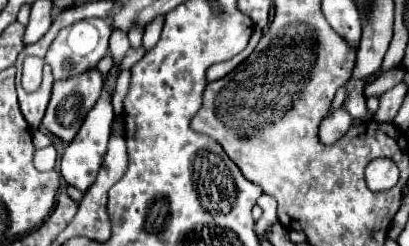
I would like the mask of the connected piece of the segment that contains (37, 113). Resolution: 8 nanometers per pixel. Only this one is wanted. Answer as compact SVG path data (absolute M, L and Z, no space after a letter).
M44 65L44 79L42 79L40 89L34 91L34 93L26 93L20 87L20 73L16 73L16 89L18 89L20 109L22 109L22 115L32 129L38 129L38 125L44 117L44 111L46 111L46 105L48 105L48 99L50 99L50 91L52 91L52 83L54 83L54 79L52 79L50 67Z

